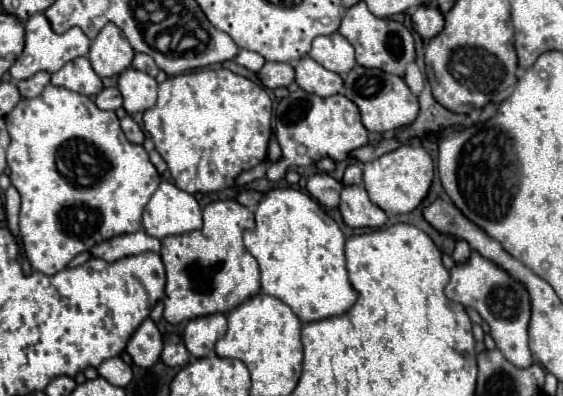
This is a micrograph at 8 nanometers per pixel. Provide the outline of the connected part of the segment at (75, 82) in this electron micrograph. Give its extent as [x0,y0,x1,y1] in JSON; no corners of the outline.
[52,58,102,96]

